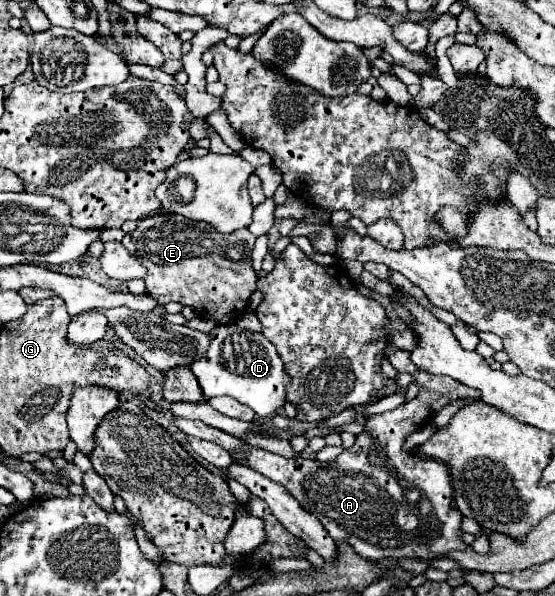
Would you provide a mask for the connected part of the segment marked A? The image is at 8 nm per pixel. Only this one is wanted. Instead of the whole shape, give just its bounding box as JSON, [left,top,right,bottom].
[239,351,481,561]

